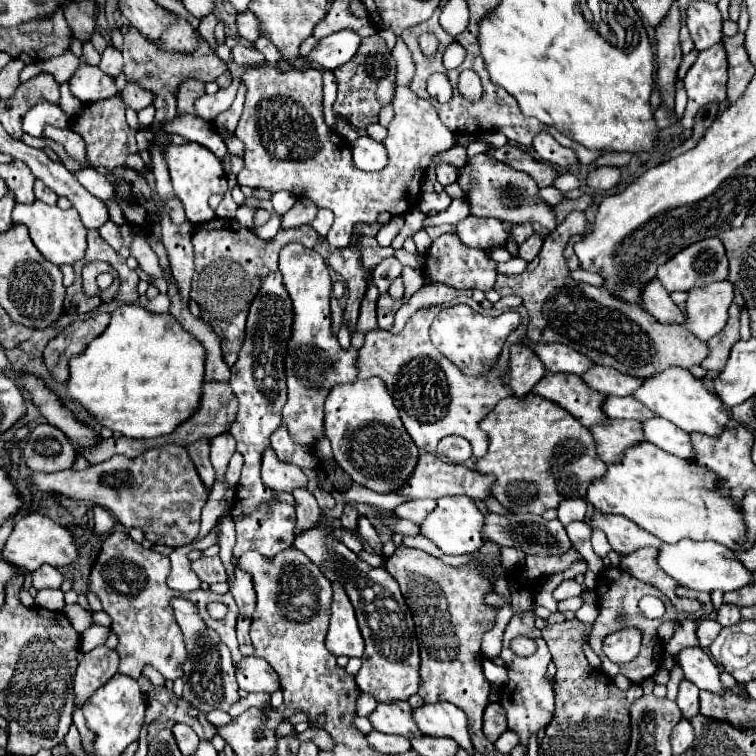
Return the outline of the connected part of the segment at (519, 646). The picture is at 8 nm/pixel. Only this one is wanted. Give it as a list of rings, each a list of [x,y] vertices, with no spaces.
[[[516,636],[512,640],[512,652],[518,656],[532,656],[536,652],[536,642],[532,642],[530,638],[524,638],[524,636]]]

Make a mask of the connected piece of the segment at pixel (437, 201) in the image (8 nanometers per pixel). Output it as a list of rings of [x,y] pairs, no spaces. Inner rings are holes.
[[[422,192],[420,194],[420,202],[416,202],[416,206],[422,212],[428,212],[428,210],[440,212],[440,210],[446,210],[450,206],[450,202],[452,202],[452,198],[446,192],[440,192],[440,194],[436,194],[436,192],[432,192],[432,194]]]

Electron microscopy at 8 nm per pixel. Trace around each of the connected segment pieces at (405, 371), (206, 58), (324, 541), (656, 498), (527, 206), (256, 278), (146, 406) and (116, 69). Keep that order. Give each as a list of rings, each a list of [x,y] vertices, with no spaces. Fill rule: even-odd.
[[[438,304],[424,310],[418,310],[402,328],[400,334],[386,334],[382,330],[372,330],[366,334],[364,346],[358,350],[356,356],[356,370],[358,378],[370,378],[378,376],[386,382],[386,388],[390,390],[396,408],[400,410],[400,418],[404,422],[404,428],[412,436],[414,444],[420,452],[436,452],[436,444],[450,434],[462,436],[472,444],[474,456],[480,458],[488,450],[488,438],[480,430],[478,422],[502,400],[512,396],[512,390],[502,384],[502,372],[509,362],[510,346],[521,344],[522,338],[527,334],[530,316],[523,305],[516,311],[521,315],[521,324],[507,338],[493,370],[472,378],[466,376],[454,362],[450,362],[442,352],[436,350],[436,346],[430,342],[428,330],[432,326],[432,320],[438,316],[440,310],[444,310],[450,304]]]
[[[134,26],[128,28],[128,32],[124,34],[124,74],[128,80],[138,80],[144,88],[152,90],[156,94],[156,100],[152,102],[156,106],[156,120],[152,122],[152,130],[160,130],[158,122],[162,118],[174,118],[178,114],[176,110],[176,90],[178,84],[184,78],[200,78],[204,82],[214,82],[218,76],[226,74],[228,64],[224,60],[218,58],[218,54],[210,48],[210,44],[196,32],[198,36],[198,46],[192,54],[176,54],[176,52],[168,52],[168,50],[160,50],[160,46],[156,46],[156,42],[148,42],[148,38],[144,38],[144,34],[140,34],[140,30],[136,30]]]
[[[320,520],[312,530],[296,534],[294,548],[302,550],[314,564],[318,564],[330,582],[340,582],[356,610],[358,626],[366,642],[362,668],[356,674],[358,688],[372,694],[376,702],[408,700],[418,690],[420,652],[414,632],[414,620],[398,588],[398,582],[384,568],[368,566],[340,540],[332,538],[332,530],[332,524]]]
[[[640,442],[636,446],[630,446],[624,450],[622,458],[614,464],[606,466],[606,474],[602,478],[596,478],[588,488],[588,500],[590,504],[606,514],[622,514],[636,522],[646,532],[658,536],[662,542],[678,542],[682,538],[690,540],[714,540],[730,550],[744,550],[746,540],[746,526],[742,520],[740,508],[734,506],[732,500],[720,496],[716,492],[716,476],[710,470],[704,470],[702,466],[692,466],[690,460],[676,458],[660,448],[656,448],[650,442]]]
[[[478,154],[466,162],[458,184],[466,192],[466,200],[470,204],[470,214],[496,218],[500,222],[510,224],[540,224],[544,230],[552,232],[558,226],[556,212],[550,204],[540,198],[540,186],[536,186],[530,174],[520,170],[512,170],[508,164],[492,160],[484,154]]]
[[[214,218],[194,228],[192,244],[194,244],[196,272],[192,280],[190,298],[200,306],[202,310],[200,318],[208,322],[210,328],[218,334],[224,362],[230,368],[234,366],[238,350],[244,342],[248,308],[268,272],[278,270],[278,252],[290,242],[300,242],[306,248],[312,248],[316,244],[316,238],[318,234],[312,226],[300,226],[288,230],[280,228],[274,238],[262,240],[252,230],[240,226],[236,220],[222,220],[222,218]]]
[[[124,304],[112,312],[108,328],[98,338],[94,338],[82,354],[70,358],[66,394],[100,426],[110,428],[112,432],[120,432],[126,438],[164,436],[196,410],[202,392],[204,356],[206,354],[200,342],[190,332],[186,332],[170,312],[156,314],[138,304]]]
[[[108,46],[102,52],[102,60],[100,60],[98,68],[110,76],[118,76],[122,72],[122,54],[114,46]]]

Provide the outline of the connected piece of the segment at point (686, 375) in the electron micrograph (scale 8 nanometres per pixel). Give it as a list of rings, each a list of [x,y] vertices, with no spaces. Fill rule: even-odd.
[[[668,366],[668,370],[642,380],[632,396],[636,396],[636,400],[640,400],[656,416],[670,420],[684,432],[704,432],[710,436],[718,436],[728,422],[728,412],[722,402],[712,392],[708,392],[700,380],[696,380],[688,370],[680,366]]]

